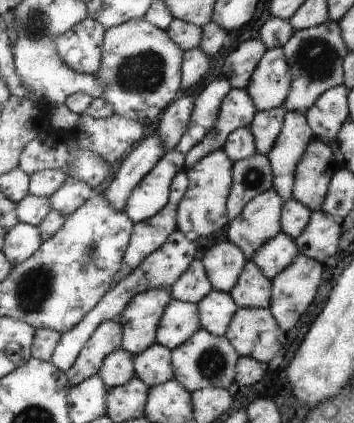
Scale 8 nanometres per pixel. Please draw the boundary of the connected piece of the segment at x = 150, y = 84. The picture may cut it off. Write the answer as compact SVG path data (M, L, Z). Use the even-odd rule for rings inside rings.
M132 19L120 26L111 28L105 36L103 65L98 76L107 84L104 98L114 106L115 112L134 119L140 124L154 125L154 120L162 110L169 108L168 104L180 90L180 64L183 64L182 49L169 37L167 31L154 26L144 19Z

